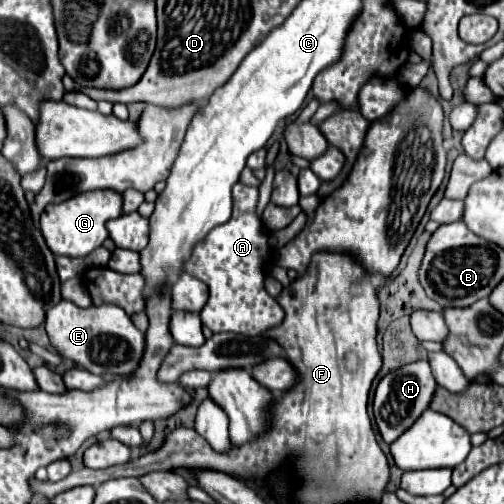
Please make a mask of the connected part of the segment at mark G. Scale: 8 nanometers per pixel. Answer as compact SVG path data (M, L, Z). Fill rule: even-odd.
M87 191L85 195L75 195L73 199L45 207L45 211L41 213L41 233L45 235L47 247L53 251L53 255L89 255L93 249L101 247L101 243L109 237L105 223L123 213L121 205L123 197L117 191Z

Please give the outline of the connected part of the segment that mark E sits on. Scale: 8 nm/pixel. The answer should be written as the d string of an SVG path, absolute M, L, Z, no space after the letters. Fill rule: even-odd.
M61 301L47 311L45 329L51 345L61 357L93 371L95 375L129 375L141 361L145 349L145 335L131 323L127 313L117 305L101 305L81 309L71 301Z

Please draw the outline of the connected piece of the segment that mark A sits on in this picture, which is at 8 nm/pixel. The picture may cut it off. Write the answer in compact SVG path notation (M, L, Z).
M235 183L231 219L217 229L211 229L209 235L195 245L193 255L185 263L185 273L197 277L209 287L209 301L199 315L203 325L213 333L231 331L253 337L283 321L281 305L263 287L263 267L271 255L271 247L263 233L263 225L255 215L257 195L257 187Z

